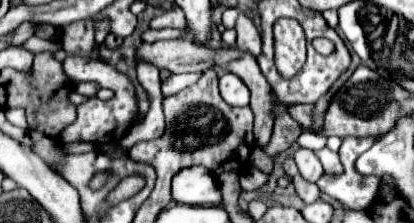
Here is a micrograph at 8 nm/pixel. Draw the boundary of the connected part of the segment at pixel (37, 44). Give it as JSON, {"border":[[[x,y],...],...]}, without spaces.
{"border":[[[34,24],[35,35],[29,38],[21,46],[30,52],[36,54],[42,51],[56,52],[62,48],[62,44],[59,41],[49,41],[38,37],[38,29],[55,29],[53,26],[47,24]]]}

